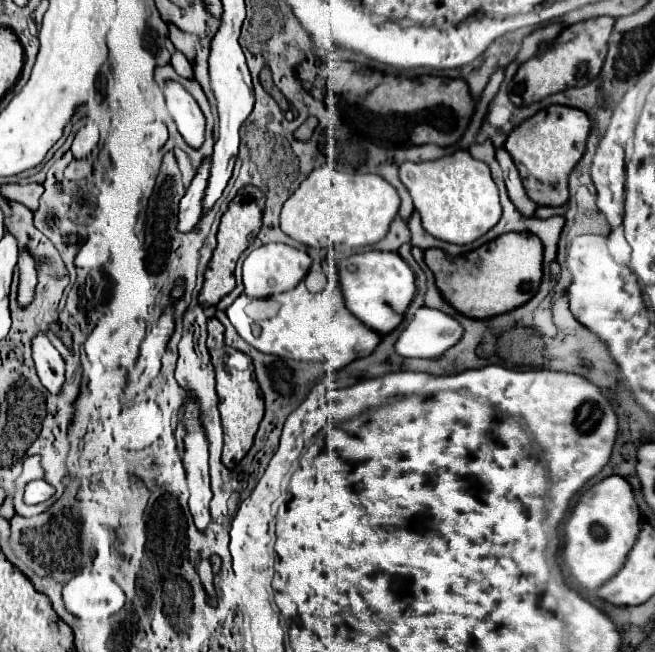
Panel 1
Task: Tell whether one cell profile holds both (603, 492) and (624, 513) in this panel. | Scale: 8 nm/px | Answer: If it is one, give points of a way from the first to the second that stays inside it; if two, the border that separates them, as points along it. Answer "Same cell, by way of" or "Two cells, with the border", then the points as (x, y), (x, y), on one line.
Same cell, by way of (611, 505)

